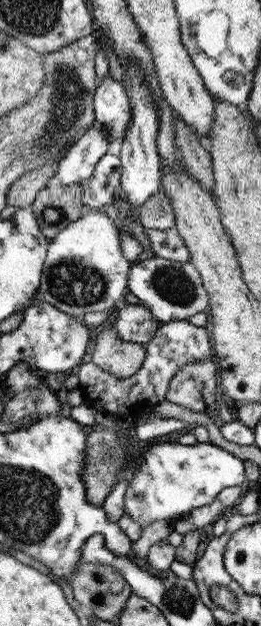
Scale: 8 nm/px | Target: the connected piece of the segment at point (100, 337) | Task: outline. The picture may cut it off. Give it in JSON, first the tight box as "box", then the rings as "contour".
{"box":[91,322,147,378],"contour":[[[110,322],[95,329],[93,342],[91,360],[117,378],[135,375],[147,358],[146,345],[121,340],[119,332]]]}

